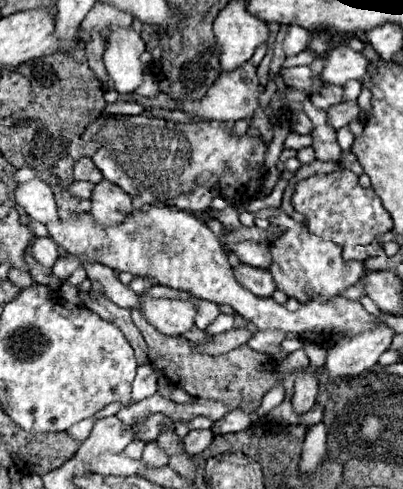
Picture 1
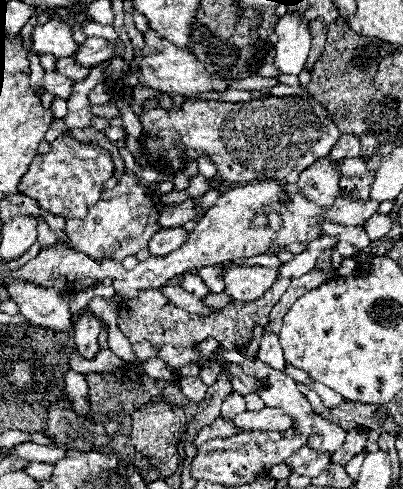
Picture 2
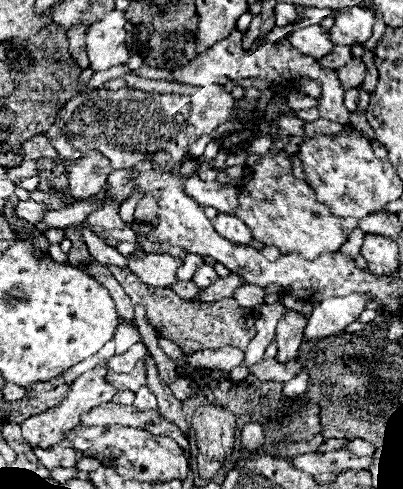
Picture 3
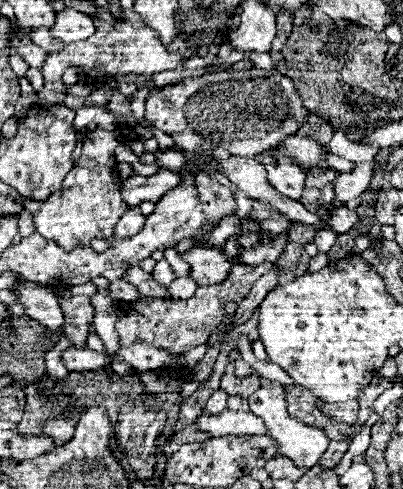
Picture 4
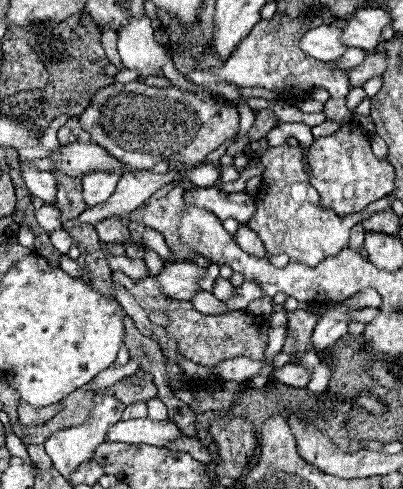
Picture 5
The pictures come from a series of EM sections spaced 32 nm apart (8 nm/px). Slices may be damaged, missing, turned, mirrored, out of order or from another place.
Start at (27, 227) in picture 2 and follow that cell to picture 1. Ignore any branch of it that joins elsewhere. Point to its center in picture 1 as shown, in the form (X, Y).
(382, 288)

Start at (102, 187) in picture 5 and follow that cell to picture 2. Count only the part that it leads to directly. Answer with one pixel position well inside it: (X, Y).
(319, 183)

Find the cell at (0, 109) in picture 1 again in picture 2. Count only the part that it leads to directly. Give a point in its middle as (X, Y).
(394, 74)

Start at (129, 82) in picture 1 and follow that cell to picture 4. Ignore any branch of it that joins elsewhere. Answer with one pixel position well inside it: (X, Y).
(257, 30)

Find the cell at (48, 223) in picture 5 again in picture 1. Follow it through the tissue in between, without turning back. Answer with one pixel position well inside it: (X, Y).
(43, 250)

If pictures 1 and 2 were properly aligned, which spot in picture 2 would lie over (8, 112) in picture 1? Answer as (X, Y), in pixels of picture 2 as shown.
(401, 96)

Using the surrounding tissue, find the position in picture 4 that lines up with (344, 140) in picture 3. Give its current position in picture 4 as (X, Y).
(42, 122)

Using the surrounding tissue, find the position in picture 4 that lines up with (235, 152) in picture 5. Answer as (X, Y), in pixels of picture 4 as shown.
(144, 137)

